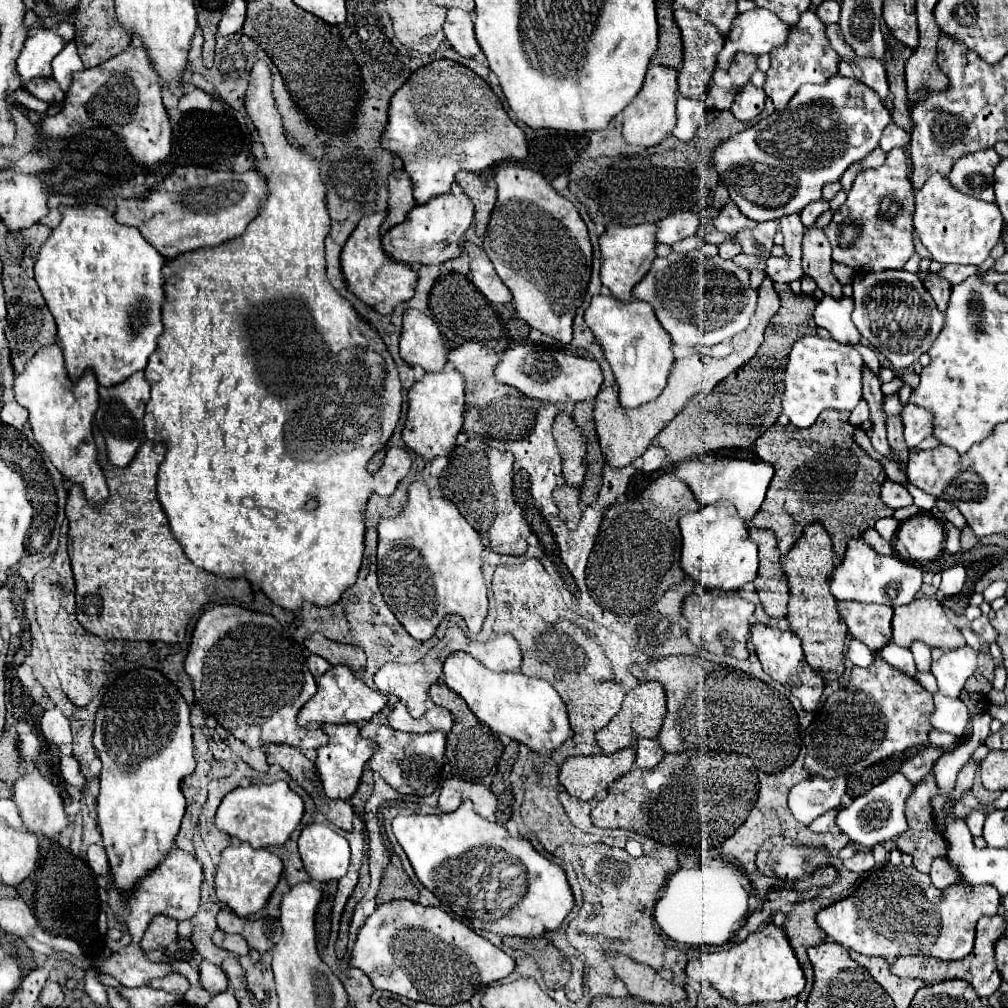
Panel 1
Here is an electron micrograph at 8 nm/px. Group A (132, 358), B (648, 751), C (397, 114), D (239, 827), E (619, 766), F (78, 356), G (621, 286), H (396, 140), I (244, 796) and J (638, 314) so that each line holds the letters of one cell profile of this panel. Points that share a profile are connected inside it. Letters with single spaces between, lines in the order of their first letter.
A F
B
C H
D I
E
G
J

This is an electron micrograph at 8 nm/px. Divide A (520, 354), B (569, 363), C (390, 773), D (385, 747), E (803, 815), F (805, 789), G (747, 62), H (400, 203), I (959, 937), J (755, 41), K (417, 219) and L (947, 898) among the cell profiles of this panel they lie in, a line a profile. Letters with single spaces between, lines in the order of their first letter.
A B
C D
E F
G
H
I L
J
K

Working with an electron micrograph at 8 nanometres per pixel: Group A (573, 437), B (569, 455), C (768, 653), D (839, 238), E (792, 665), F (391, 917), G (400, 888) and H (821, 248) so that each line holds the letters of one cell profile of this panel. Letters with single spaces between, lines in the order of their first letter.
A B
C E
D
F
G
H

